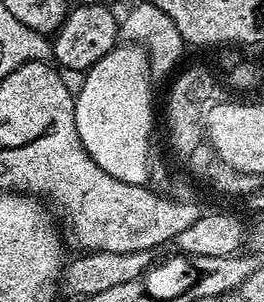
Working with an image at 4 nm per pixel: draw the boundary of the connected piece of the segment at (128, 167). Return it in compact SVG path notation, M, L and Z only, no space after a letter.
M120 44L116 49L109 52L106 56L102 56L102 60L98 60L98 64L94 64L91 70L87 71L84 83L80 86L80 94L75 95L76 100L76 127L78 128L78 136L82 140L82 144L86 152L91 158L95 158L98 168L102 168L110 176L115 178L123 178L125 180L144 180L148 177L148 156L150 147L148 147L148 137L152 134L152 85L153 79L149 77L148 69L148 53L144 51L143 46L135 44Z

